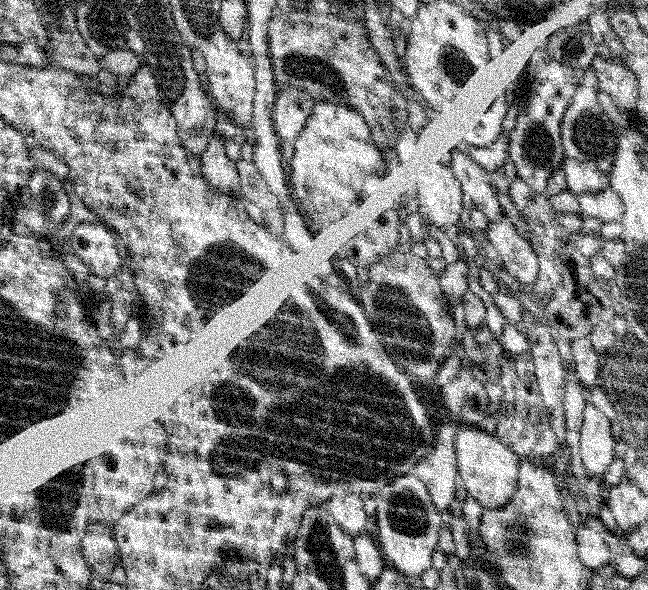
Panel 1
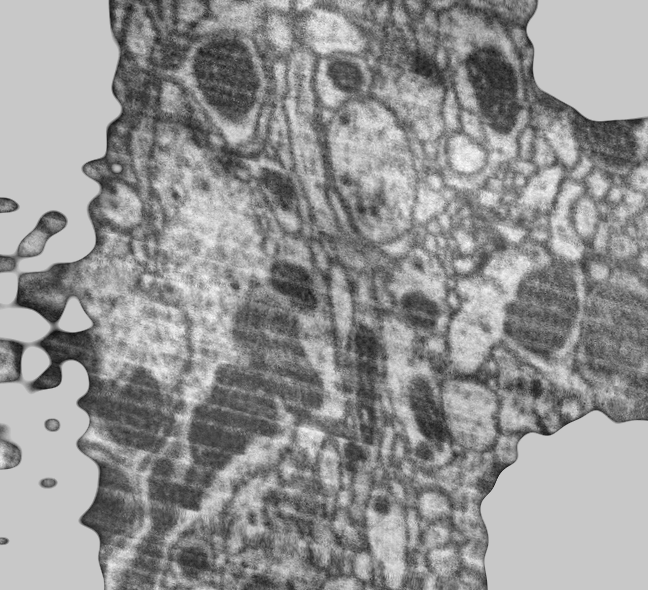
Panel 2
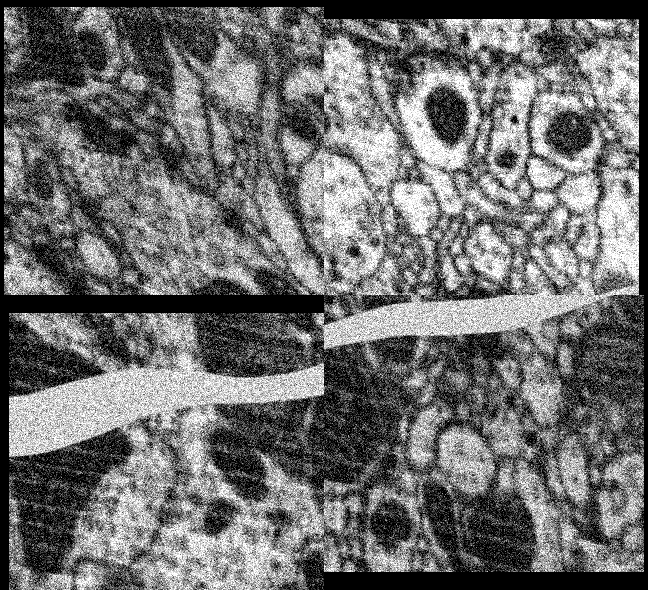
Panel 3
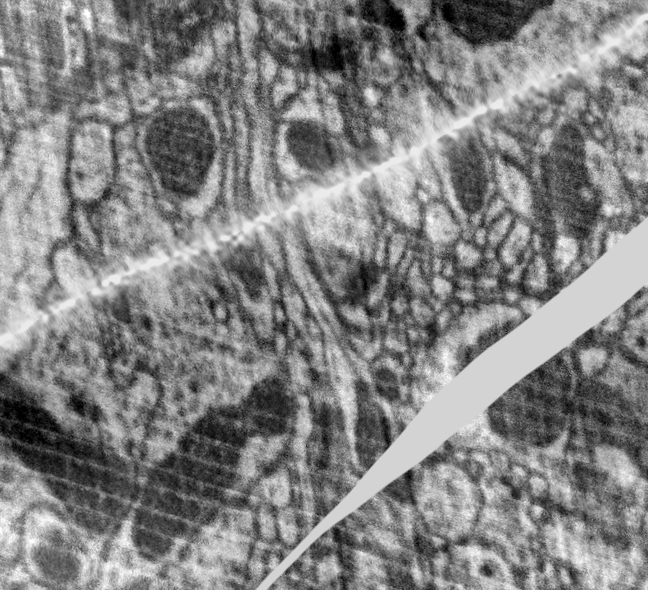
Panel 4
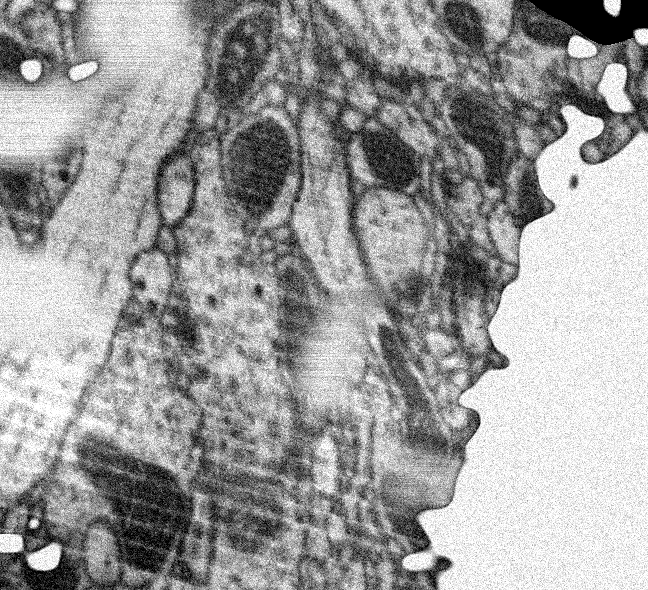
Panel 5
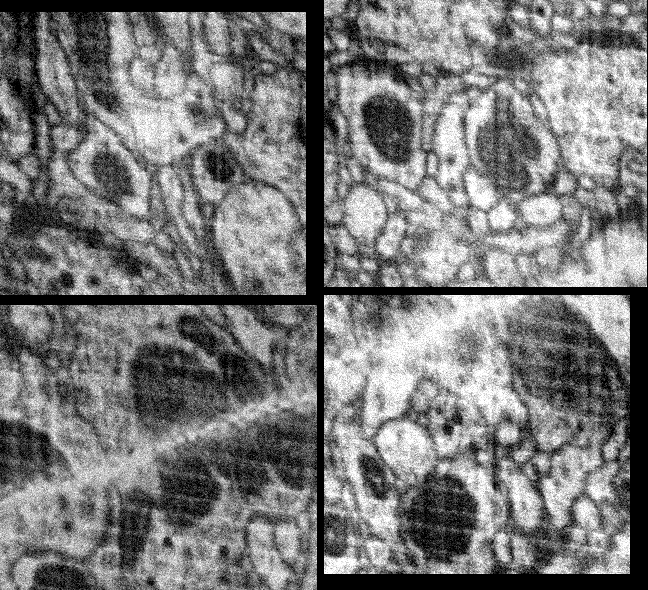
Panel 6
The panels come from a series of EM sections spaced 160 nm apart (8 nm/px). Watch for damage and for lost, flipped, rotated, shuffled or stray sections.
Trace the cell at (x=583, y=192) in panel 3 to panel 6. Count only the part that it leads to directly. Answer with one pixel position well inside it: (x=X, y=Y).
(x=541, y=210)

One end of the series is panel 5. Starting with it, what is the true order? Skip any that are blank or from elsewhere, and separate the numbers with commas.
5, 4, 2, 6, 3, 1

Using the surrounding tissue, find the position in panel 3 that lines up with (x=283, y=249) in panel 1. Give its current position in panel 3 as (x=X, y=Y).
(x=283, y=277)

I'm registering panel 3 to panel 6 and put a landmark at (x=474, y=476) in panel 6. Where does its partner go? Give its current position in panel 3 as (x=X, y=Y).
(x=533, y=485)

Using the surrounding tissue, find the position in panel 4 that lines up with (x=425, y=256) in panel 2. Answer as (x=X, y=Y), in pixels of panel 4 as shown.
(x=386, y=324)

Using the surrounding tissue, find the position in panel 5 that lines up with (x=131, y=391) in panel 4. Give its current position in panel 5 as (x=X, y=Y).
(x=184, y=405)

